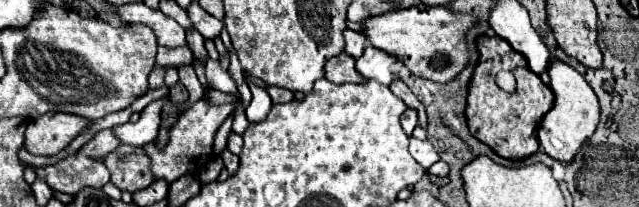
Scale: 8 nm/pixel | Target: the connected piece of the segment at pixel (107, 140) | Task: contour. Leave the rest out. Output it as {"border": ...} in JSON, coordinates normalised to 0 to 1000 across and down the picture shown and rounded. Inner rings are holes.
{"border":[[[175,623],[156,633],[141,691],[135,691],[122,739],[131,739],[135,758],[153,758],[153,749],[169,749],[182,710],[188,710],[188,681],[182,681],[182,652]]]}

